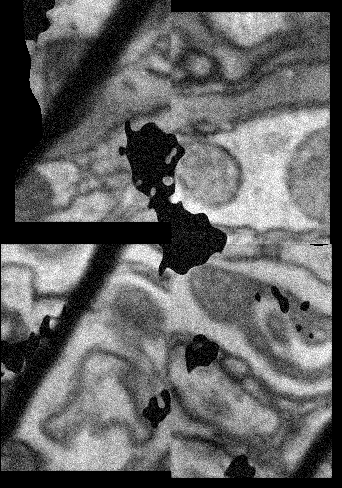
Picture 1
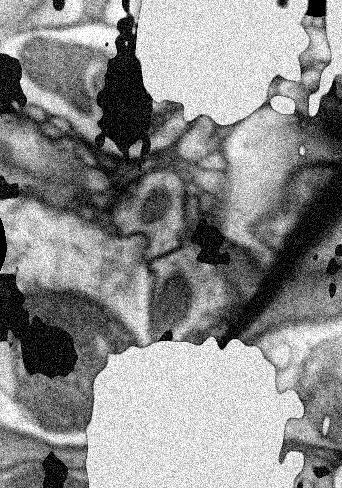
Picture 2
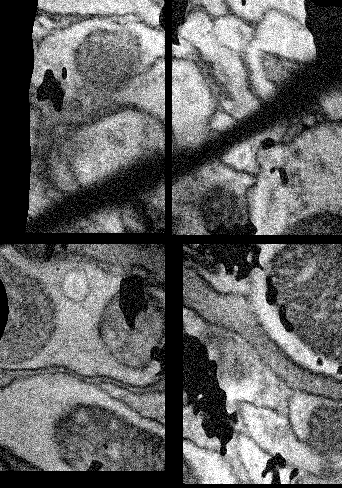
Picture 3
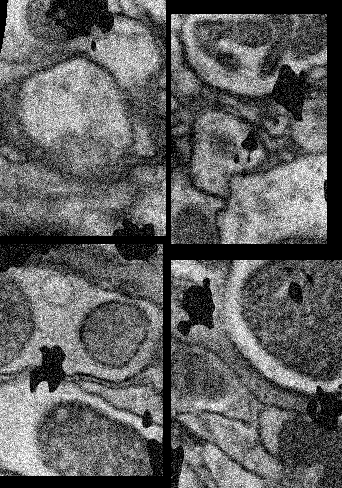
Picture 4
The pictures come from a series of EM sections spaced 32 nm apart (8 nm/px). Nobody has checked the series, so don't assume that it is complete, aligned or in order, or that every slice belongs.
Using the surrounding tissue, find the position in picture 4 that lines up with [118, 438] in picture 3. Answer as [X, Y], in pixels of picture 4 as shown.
[93, 429]

